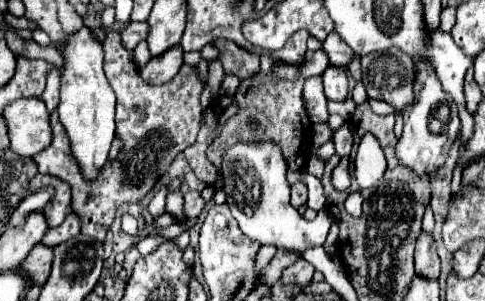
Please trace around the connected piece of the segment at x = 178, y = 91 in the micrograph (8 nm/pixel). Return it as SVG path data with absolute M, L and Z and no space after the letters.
M112 28L106 34L106 40L104 40L104 70L106 70L106 76L110 80L110 86L116 92L116 100L118 100L116 102L116 138L120 138L124 142L124 148L118 152L118 158L108 160L106 166L102 166L100 174L94 180L86 180L82 170L80 170L80 166L78 166L78 162L72 158L68 134L66 134L56 110L50 114L50 124L52 124L52 132L54 132L52 144L50 144L50 148L46 148L46 150L42 150L40 154L34 156L34 162L38 164L38 172L56 176L56 178L60 178L60 180L64 180L64 182L68 182L72 186L72 210L82 220L82 234L92 236L92 238L96 238L100 242L104 242L106 232L108 232L110 224L116 218L118 206L122 206L126 202L140 202L154 188L154 184L160 180L160 176L166 174L166 170L170 168L174 158L180 152L184 152L188 146L194 144L198 128L200 128L200 112L202 112L200 94L204 90L204 80L198 76L198 68L190 66L190 64L182 64L180 72L166 84L152 86L152 84L144 82L140 72L138 72L140 68L138 68L138 64L134 60L134 50L128 50L122 44L118 28Z

